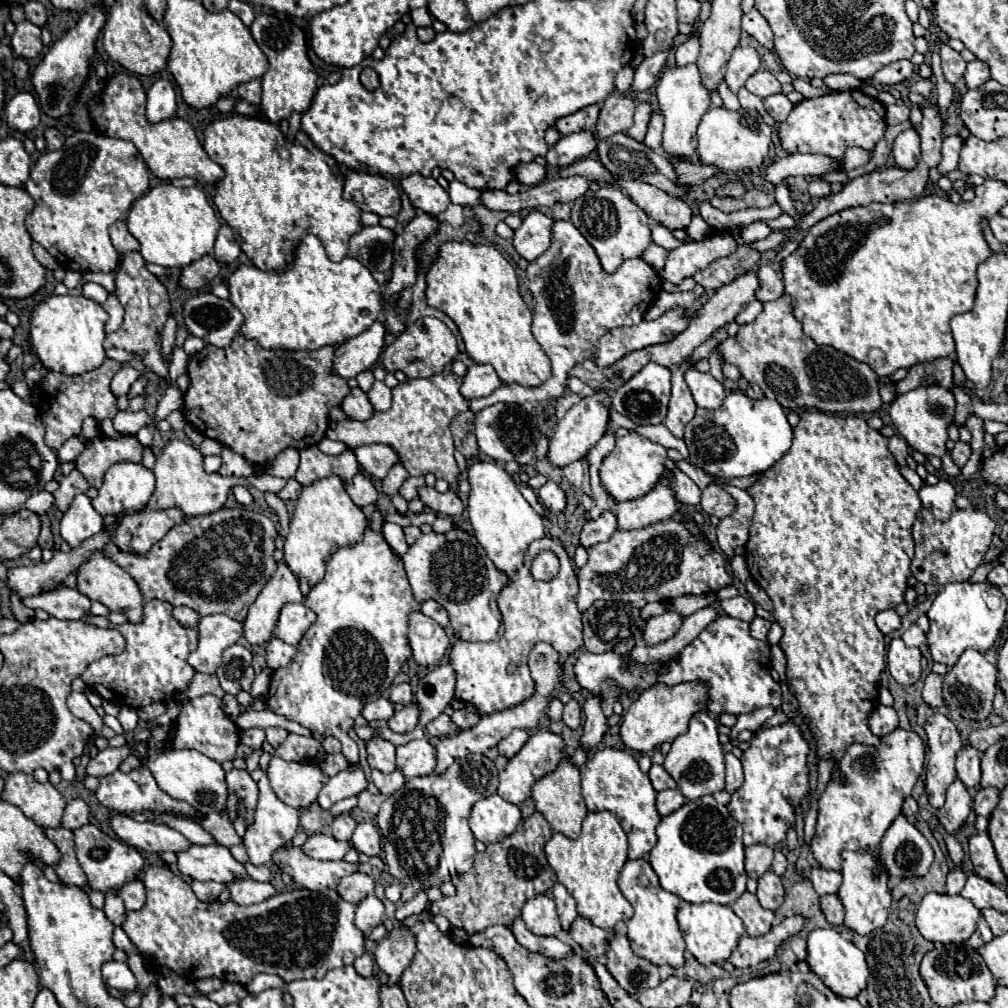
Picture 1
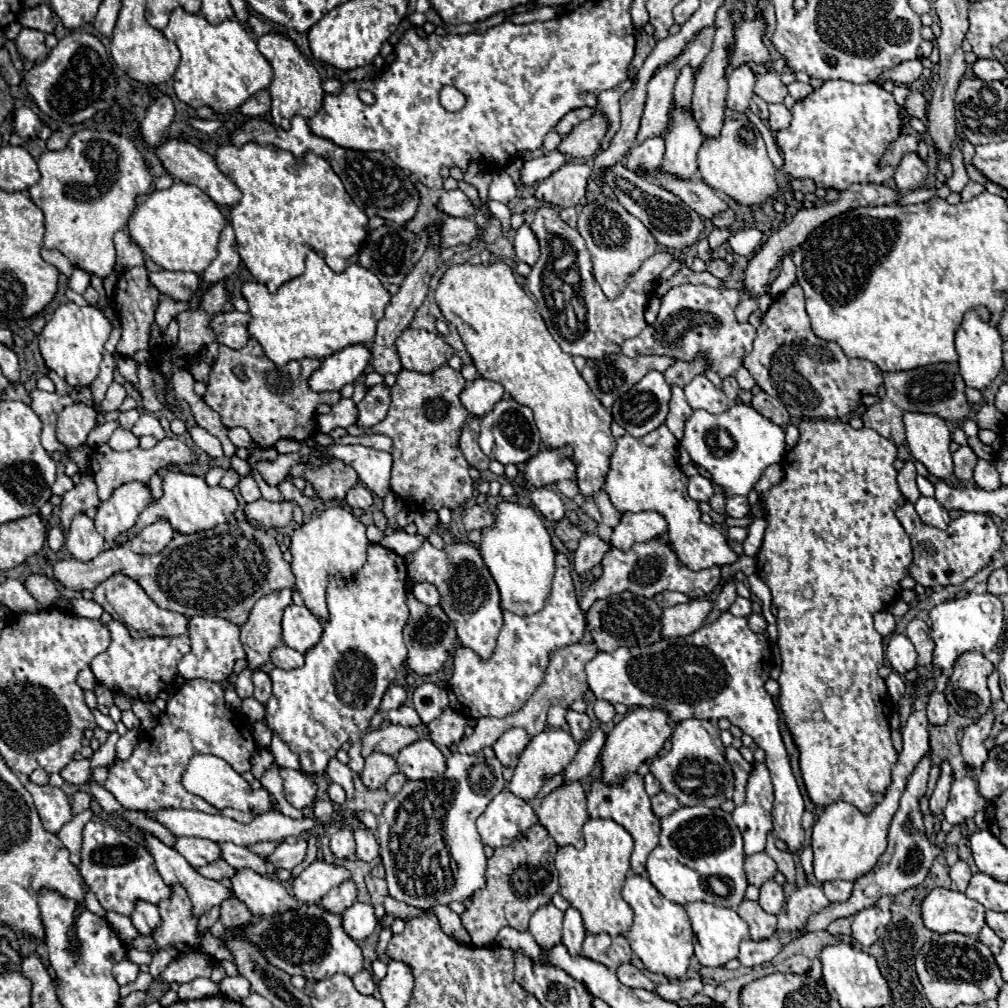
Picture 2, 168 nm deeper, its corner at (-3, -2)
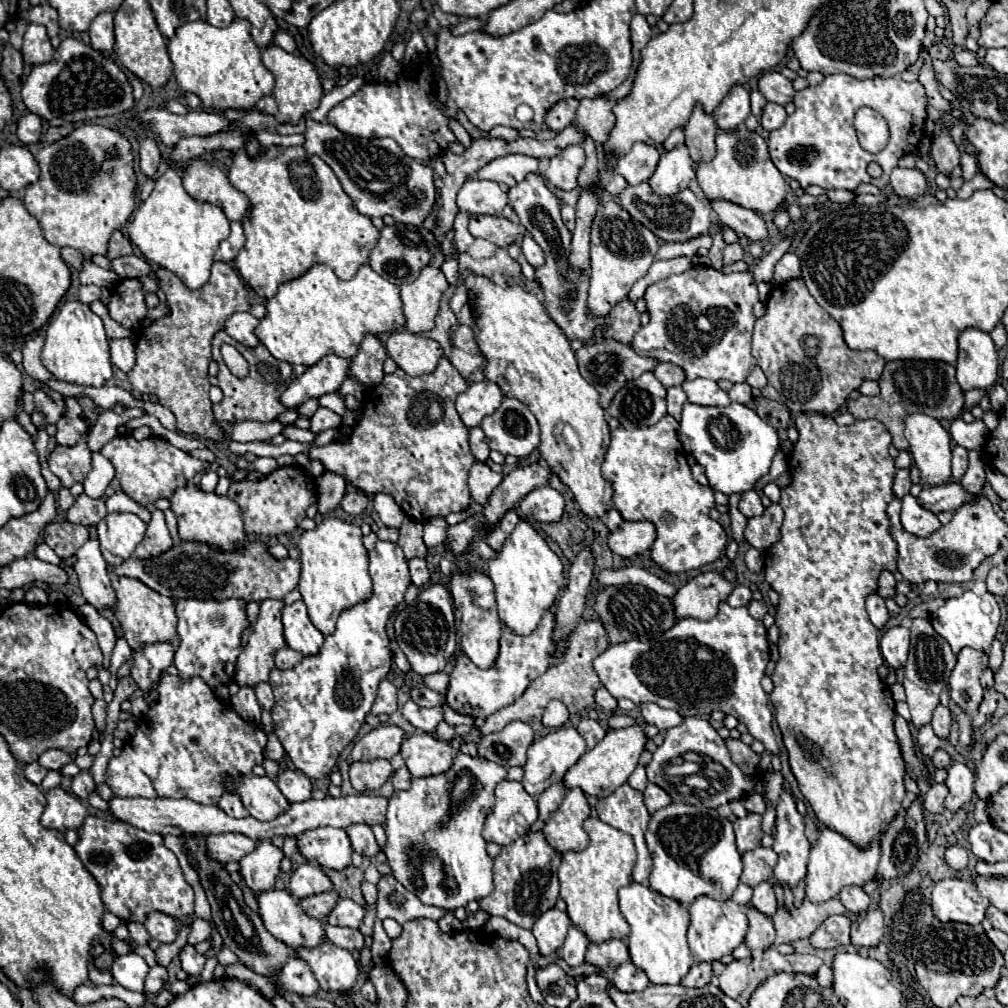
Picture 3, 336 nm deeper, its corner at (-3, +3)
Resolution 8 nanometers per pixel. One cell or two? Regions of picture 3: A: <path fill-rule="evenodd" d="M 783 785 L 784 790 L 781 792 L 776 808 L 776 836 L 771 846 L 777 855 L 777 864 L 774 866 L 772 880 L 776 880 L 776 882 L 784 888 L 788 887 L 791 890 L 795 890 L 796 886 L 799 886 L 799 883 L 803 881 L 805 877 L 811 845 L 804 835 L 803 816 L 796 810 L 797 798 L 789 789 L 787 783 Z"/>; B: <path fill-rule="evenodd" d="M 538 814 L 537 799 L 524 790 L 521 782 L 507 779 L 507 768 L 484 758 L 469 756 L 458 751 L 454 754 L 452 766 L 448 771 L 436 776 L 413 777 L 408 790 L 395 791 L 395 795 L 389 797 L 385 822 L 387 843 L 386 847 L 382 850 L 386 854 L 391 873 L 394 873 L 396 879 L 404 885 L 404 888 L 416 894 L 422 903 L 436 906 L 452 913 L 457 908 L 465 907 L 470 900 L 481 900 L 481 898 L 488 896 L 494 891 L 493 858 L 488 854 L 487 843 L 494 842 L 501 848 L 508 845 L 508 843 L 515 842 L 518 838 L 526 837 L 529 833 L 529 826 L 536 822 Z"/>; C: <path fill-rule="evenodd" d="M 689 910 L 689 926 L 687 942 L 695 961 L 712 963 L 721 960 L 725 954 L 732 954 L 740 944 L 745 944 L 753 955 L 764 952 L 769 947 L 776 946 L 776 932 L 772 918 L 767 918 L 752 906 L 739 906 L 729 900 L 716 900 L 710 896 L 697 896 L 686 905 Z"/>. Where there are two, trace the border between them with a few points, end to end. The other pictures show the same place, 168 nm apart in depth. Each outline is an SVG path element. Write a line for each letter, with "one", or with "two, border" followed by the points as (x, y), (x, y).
A: one
B: two, border (506, 779), (494, 788), (495, 801), (483, 823), (481, 836), (486, 843)
C: two, border (745, 907), (744, 911), (748, 921), (748, 929), (743, 939), (744, 942)

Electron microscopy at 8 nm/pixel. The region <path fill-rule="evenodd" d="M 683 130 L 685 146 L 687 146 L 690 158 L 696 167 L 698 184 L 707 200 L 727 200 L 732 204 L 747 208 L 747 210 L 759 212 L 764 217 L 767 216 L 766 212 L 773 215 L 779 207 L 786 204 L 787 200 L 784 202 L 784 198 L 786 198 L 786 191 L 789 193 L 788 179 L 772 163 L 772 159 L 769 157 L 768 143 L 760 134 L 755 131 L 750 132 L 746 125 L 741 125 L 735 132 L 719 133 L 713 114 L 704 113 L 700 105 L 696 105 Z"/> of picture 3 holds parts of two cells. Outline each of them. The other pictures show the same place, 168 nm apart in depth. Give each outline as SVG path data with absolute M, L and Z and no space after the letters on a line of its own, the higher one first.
M696 105L683 130L685 146L695 167L710 162L716 155L715 138L719 133L713 114L704 113L701 106Z
M741 125L735 132L718 133L715 138L716 155L710 162L696 167L698 184L707 200L727 200L747 210L759 212L764 217L766 212L773 215L786 204L786 191L789 193L788 179L772 163L769 157L768 143L760 134L750 132L746 125Z

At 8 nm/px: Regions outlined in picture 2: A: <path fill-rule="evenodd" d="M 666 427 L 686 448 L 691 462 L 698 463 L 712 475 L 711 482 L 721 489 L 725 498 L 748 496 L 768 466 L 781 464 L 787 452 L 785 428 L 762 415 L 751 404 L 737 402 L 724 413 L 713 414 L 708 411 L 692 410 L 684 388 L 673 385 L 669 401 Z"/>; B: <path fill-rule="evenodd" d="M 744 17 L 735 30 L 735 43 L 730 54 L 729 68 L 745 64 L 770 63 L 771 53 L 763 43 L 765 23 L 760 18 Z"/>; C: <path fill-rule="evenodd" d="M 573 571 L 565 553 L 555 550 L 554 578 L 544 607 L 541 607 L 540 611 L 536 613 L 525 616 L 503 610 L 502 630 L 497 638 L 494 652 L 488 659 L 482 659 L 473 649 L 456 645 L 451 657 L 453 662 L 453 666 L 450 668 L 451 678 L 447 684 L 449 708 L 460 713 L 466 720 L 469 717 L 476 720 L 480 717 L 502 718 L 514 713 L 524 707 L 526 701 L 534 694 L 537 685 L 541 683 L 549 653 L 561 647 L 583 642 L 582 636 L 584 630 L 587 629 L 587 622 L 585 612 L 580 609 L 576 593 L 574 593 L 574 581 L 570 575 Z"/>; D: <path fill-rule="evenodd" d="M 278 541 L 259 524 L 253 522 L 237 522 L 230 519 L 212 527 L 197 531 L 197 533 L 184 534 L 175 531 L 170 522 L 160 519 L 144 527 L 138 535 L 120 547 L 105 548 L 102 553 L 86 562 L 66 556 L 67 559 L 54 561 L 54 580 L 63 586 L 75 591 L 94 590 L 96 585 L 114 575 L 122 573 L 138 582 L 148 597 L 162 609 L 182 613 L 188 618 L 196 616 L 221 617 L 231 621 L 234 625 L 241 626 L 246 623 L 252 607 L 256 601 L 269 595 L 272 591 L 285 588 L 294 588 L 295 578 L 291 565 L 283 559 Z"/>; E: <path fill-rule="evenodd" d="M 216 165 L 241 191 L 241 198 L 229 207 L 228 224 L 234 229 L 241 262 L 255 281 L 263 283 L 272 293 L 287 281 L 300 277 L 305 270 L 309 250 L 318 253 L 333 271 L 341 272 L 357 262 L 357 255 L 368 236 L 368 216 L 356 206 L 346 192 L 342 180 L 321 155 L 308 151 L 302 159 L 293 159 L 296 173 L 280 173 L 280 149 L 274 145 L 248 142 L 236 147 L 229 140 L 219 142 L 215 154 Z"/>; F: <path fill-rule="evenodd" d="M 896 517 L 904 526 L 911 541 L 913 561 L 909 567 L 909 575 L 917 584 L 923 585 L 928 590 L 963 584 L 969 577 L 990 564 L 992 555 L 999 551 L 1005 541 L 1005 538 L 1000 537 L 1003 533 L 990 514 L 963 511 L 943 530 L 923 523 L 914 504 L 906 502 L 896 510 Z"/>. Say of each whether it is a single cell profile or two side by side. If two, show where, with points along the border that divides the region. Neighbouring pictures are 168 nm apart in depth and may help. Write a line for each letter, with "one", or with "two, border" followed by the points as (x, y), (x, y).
A: two, border (694, 410), (684, 423), (683, 436), (680, 442)
B: one
C: one
D: two, border (175, 531), (172, 538), (158, 552), (136, 553), (128, 544)
E: one
F: one

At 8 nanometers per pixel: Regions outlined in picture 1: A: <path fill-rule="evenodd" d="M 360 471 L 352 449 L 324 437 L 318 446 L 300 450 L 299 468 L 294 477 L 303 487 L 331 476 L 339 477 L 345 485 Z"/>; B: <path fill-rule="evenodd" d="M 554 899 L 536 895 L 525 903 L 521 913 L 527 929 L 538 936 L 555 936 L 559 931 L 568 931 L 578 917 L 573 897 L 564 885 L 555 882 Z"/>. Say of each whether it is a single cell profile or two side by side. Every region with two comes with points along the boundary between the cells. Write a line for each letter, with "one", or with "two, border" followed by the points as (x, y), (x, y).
A: two, border (317, 447), (326, 454), (338, 454), (346, 448)
B: two, border (554, 899), (555, 910), (560, 926), (563, 929)

